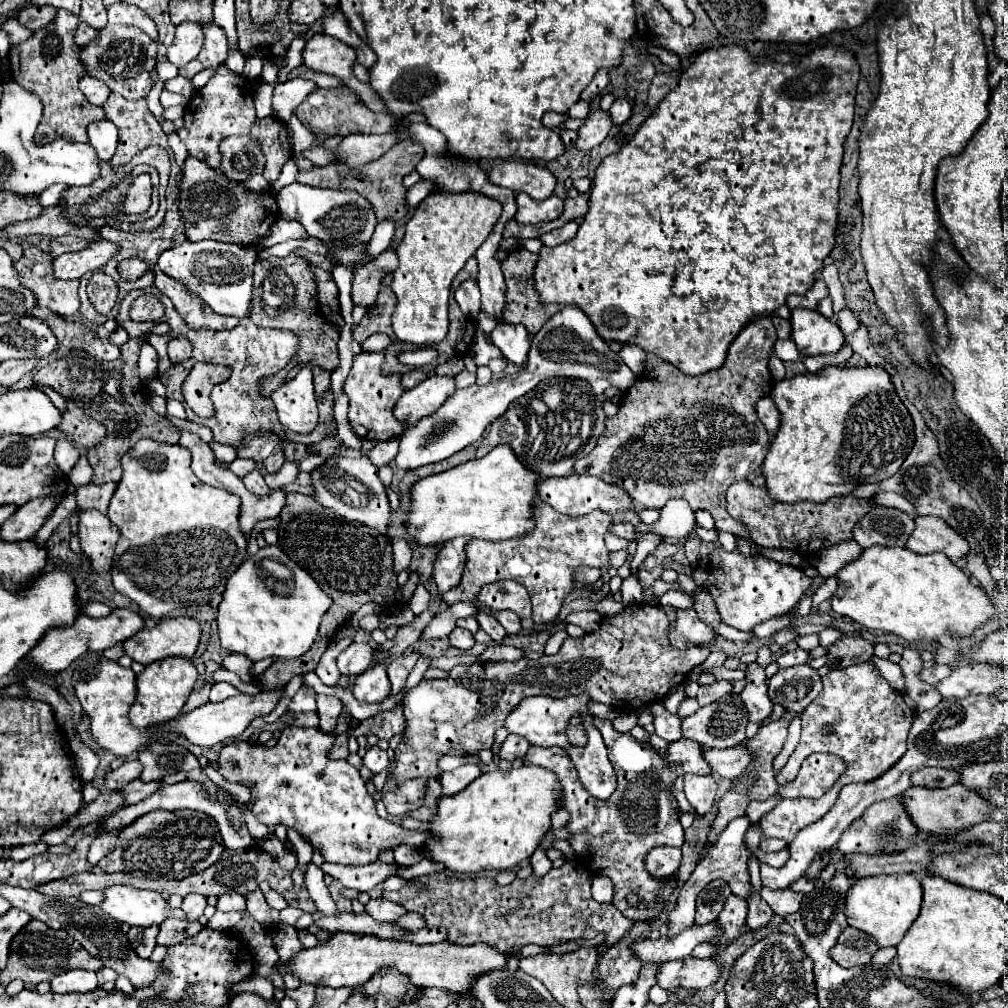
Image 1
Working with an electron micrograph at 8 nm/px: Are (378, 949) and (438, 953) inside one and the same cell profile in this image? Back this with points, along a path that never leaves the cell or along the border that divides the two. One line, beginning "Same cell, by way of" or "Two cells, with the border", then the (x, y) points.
Same cell, by way of (408, 951)

